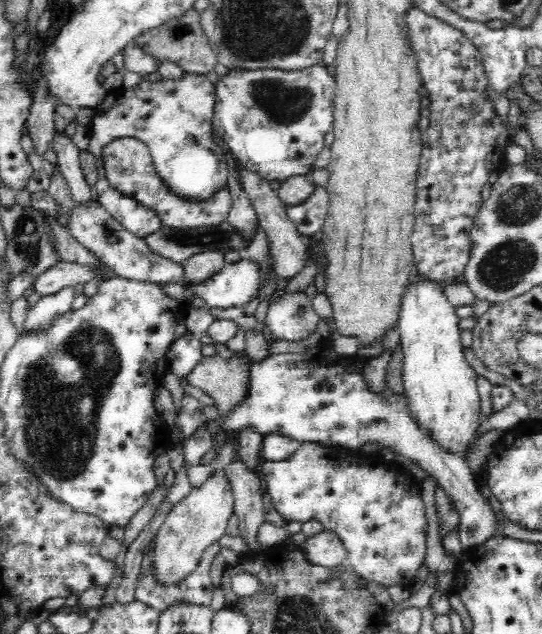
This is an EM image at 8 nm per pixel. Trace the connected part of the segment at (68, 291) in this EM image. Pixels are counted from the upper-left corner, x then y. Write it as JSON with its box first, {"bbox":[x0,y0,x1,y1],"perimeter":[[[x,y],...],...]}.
{"bbox":[26,287,77,333],"perimeter":[[[66,287],[56,295],[44,296],[26,313],[26,333],[44,331],[51,326],[52,318],[69,312],[77,297],[74,287]]]}

